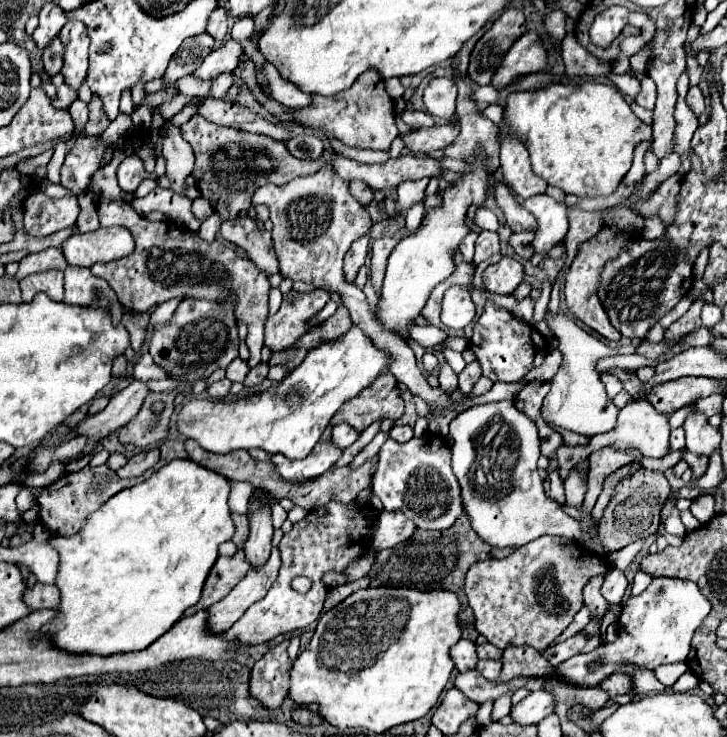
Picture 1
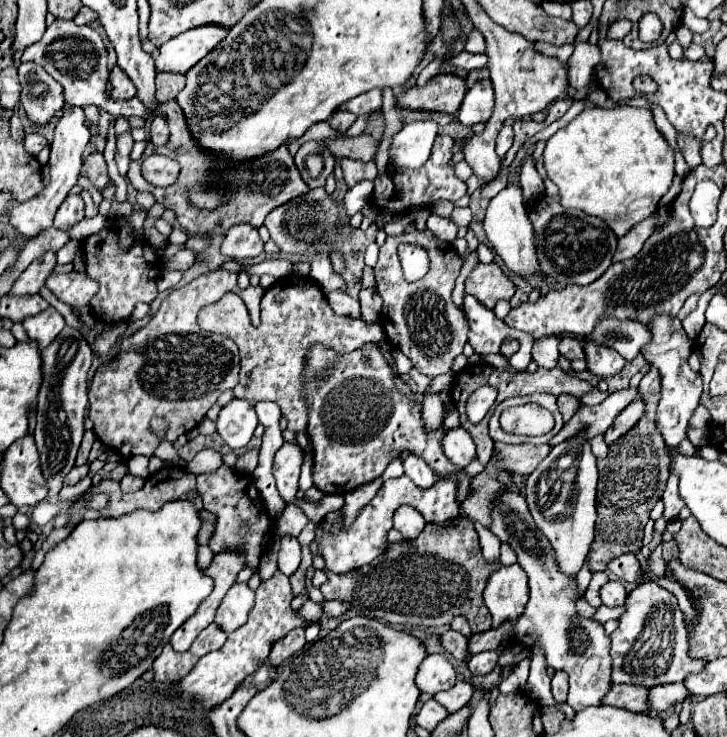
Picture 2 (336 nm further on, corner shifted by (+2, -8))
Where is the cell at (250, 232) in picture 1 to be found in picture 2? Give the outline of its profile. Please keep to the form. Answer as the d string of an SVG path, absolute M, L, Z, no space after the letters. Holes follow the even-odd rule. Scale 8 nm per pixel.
M236 225L232 227L222 243L222 253L232 259L248 259L256 257L264 251L264 241L258 235L258 229L252 225Z

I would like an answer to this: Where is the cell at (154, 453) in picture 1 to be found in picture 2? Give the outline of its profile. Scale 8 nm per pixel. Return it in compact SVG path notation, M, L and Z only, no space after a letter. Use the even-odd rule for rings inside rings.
M126 473L120 481L120 487L122 487L124 493L132 493L132 491L138 491L144 485L144 481L146 481L144 477L136 477L132 473Z

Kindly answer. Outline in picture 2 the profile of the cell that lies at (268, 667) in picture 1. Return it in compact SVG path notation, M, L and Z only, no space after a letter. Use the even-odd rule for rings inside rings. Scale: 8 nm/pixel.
M292 629L288 635L284 635L270 651L270 665L272 667L280 667L286 659L294 657L296 653L300 653L306 645L306 639L304 639L304 629Z

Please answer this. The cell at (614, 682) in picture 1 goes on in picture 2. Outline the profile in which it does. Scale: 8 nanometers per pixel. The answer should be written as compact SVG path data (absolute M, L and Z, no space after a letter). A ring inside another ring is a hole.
M672 683L672 685L664 685L664 687L650 687L648 689L648 711L664 711L668 707L672 707L676 701L684 701L684 697L688 695L688 689L684 687L684 683Z

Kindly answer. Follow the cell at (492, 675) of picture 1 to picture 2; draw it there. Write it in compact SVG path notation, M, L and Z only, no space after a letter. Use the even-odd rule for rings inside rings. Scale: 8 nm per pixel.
M494 651L472 655L472 659L468 661L468 669L472 675L488 675L496 665L498 665L498 655Z

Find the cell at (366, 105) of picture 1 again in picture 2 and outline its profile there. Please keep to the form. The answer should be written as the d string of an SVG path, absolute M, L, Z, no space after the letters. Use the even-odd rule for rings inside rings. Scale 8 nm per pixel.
M338 159L342 171L344 171L344 179L348 183L348 187L354 187L358 181L362 179L376 179L376 165L374 161L356 161L356 159Z

